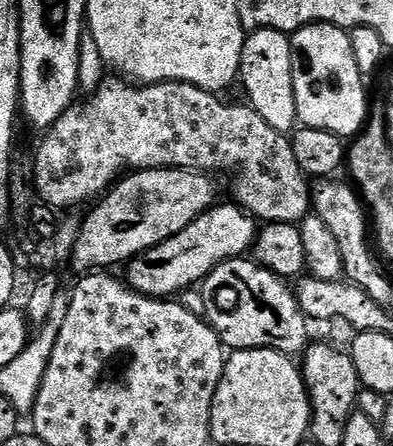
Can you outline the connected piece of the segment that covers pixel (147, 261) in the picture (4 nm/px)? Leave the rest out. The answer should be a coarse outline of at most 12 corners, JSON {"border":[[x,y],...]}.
{"border":[[237,203],[210,207],[125,265],[141,296],[174,298],[254,246]]}

